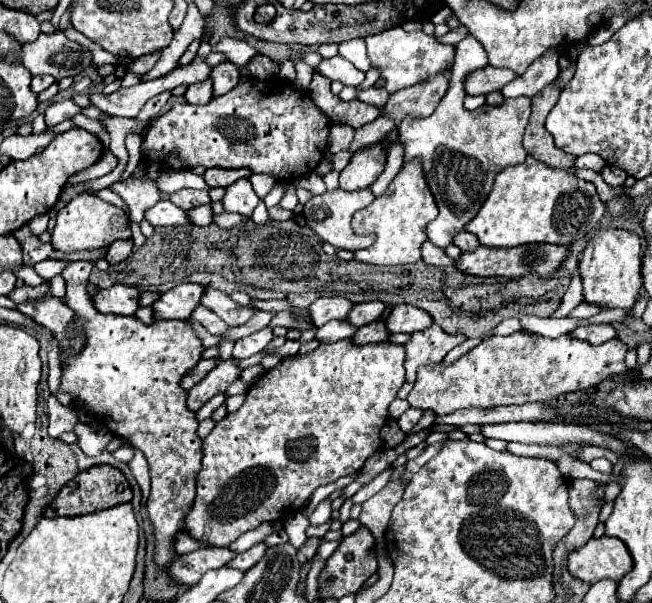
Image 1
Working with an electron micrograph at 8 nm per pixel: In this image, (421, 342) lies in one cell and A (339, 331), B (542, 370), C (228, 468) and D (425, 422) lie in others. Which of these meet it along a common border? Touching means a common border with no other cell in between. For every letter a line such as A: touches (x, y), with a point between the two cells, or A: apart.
A: apart
B: touches (424, 365)
C: touches (403, 363)
D: apart

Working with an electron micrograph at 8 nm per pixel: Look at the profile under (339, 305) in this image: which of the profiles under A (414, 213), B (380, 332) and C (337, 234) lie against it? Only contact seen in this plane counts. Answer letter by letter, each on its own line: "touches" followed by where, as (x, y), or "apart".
A: apart
B: apart
C: apart

